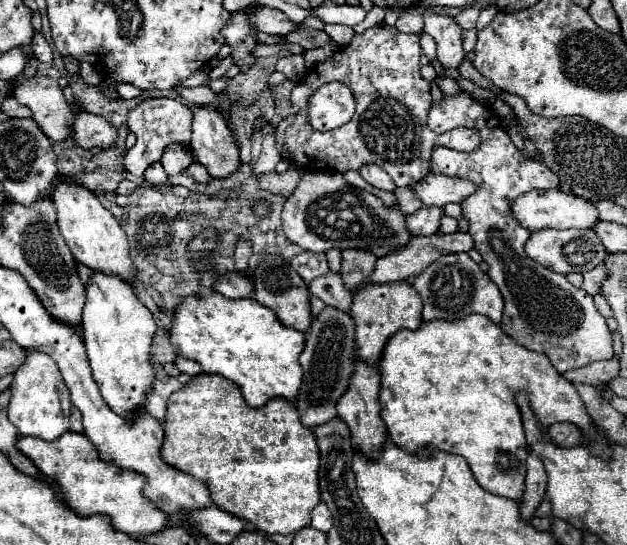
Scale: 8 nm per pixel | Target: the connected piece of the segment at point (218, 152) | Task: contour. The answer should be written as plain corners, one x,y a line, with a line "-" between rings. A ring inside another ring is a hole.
194,105
192,111
192,153
216,179
230,177
238,171
240,155
222,115
214,109

